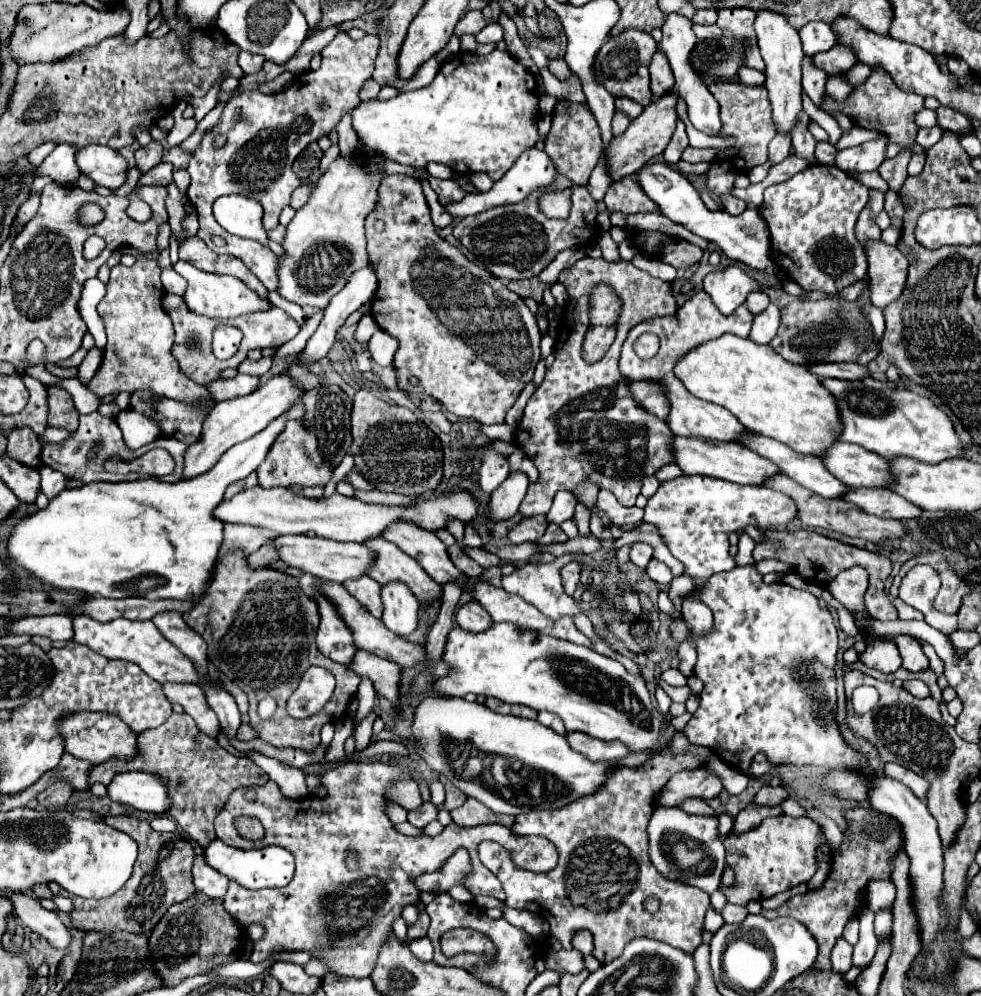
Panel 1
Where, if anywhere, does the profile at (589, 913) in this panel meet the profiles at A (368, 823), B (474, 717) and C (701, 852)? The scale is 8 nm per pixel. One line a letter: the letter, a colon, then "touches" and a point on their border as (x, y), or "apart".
A: touches (511, 858)
B: touches (588, 793)
C: touches (657, 868)

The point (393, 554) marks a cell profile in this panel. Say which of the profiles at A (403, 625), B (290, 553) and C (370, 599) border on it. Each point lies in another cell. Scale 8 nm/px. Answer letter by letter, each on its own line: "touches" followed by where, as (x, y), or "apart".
A: touches (404, 584)
B: touches (374, 556)
C: touches (373, 579)

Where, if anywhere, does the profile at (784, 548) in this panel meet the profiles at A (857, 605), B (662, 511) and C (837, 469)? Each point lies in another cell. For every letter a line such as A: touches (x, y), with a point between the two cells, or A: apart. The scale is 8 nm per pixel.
A: touches (867, 583)
B: touches (773, 528)
C: apart

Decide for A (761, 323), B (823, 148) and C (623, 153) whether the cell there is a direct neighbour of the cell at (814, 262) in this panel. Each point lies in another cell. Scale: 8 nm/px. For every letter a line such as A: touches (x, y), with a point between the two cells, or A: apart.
A: apart
B: touches (824, 165)
C: apart

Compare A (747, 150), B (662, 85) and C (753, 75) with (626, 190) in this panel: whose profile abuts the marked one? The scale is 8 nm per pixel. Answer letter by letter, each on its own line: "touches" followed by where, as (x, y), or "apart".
A: apart
B: apart
C: apart

